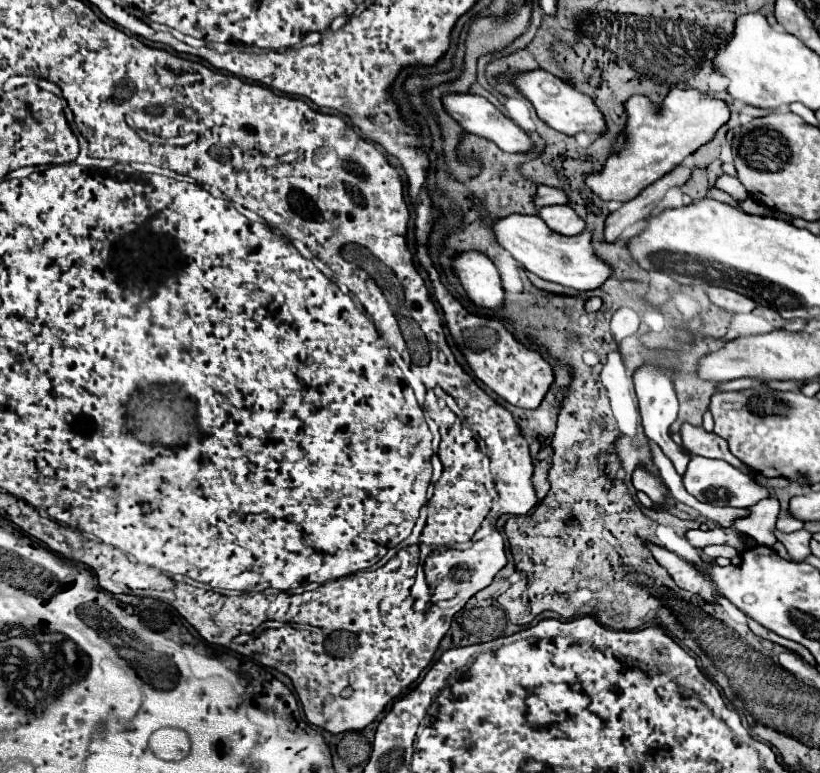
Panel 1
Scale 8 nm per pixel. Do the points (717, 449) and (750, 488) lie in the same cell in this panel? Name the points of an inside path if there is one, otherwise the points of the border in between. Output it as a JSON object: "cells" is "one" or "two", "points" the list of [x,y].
{"cells":"two","points":[[691,456],[697,455],[708,459],[724,460],[730,463],[730,465],[733,465],[734,467],[741,469],[744,473],[750,474],[754,477]]}

